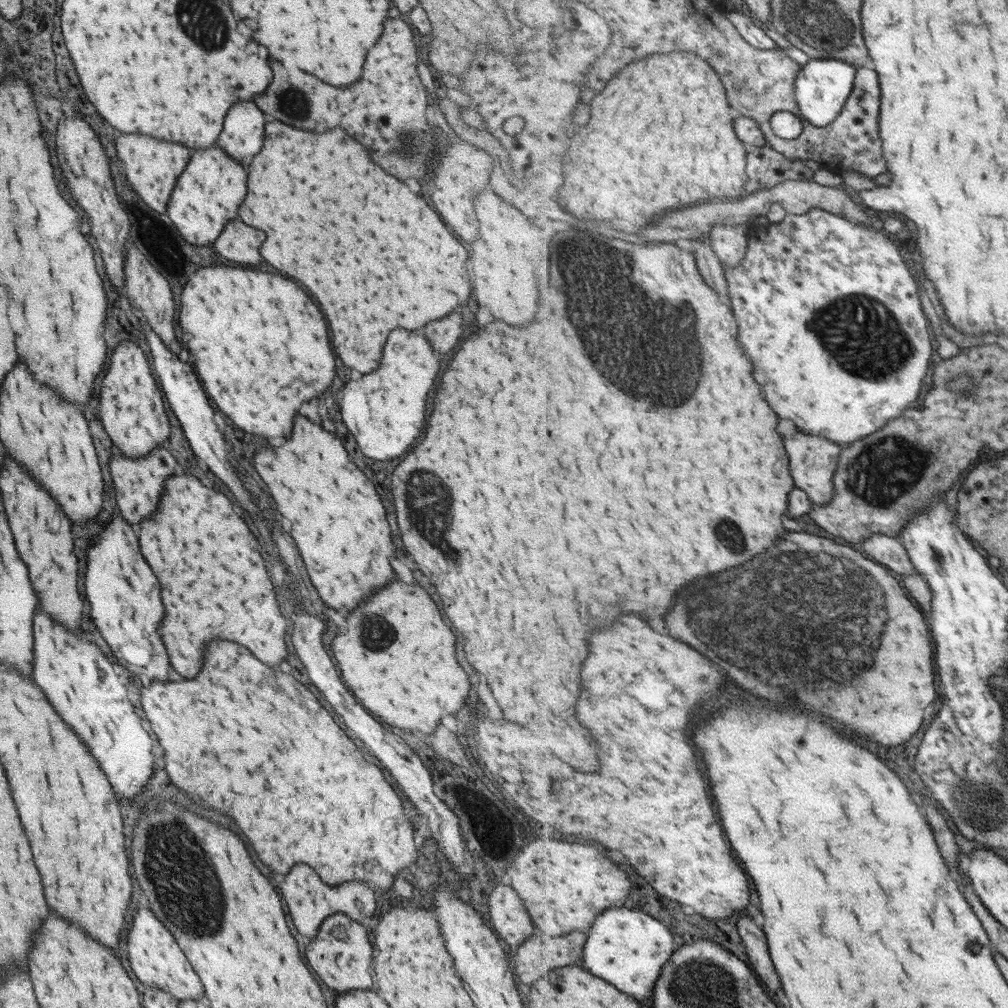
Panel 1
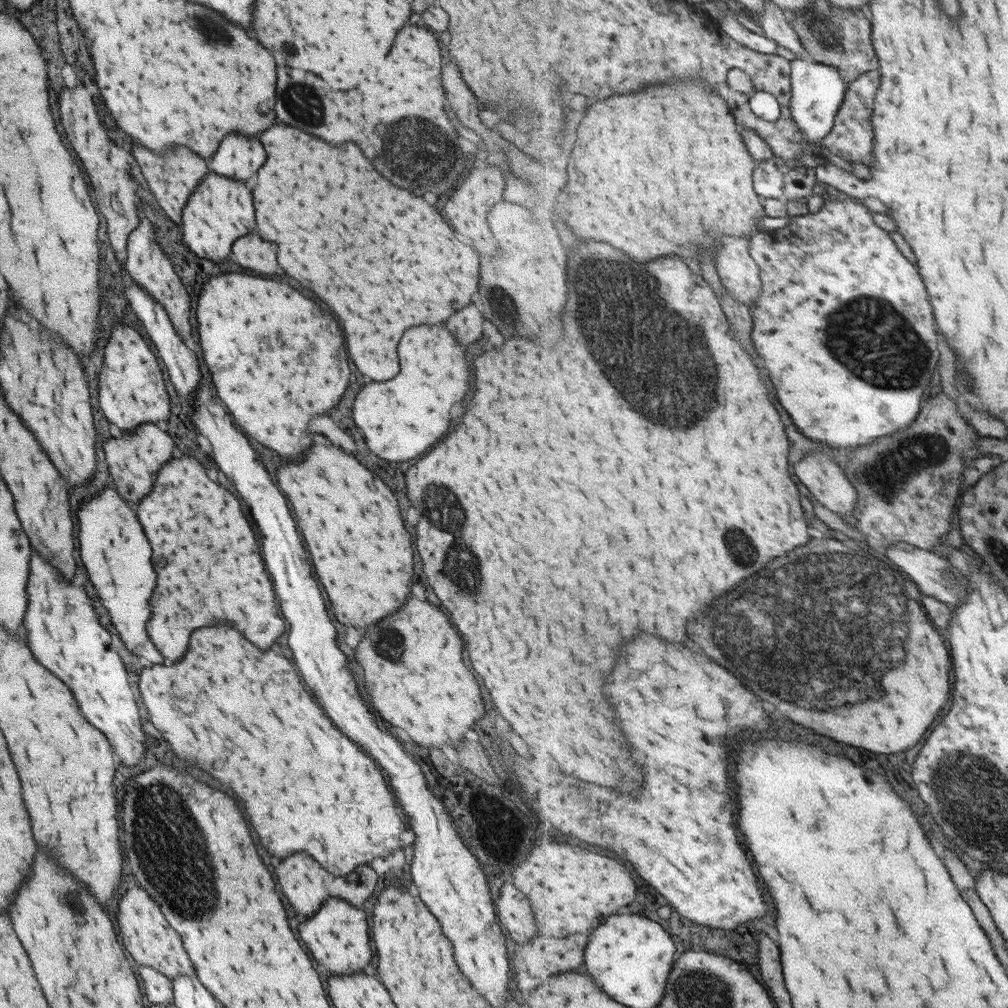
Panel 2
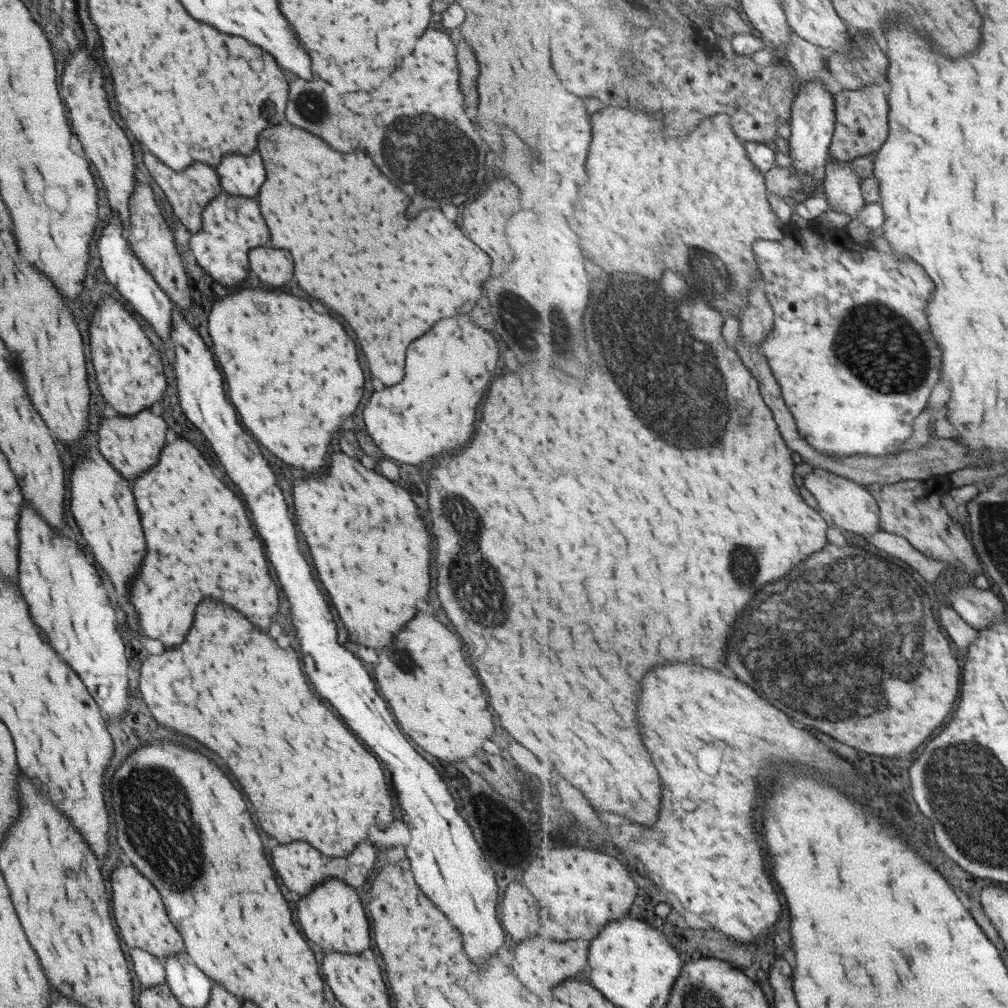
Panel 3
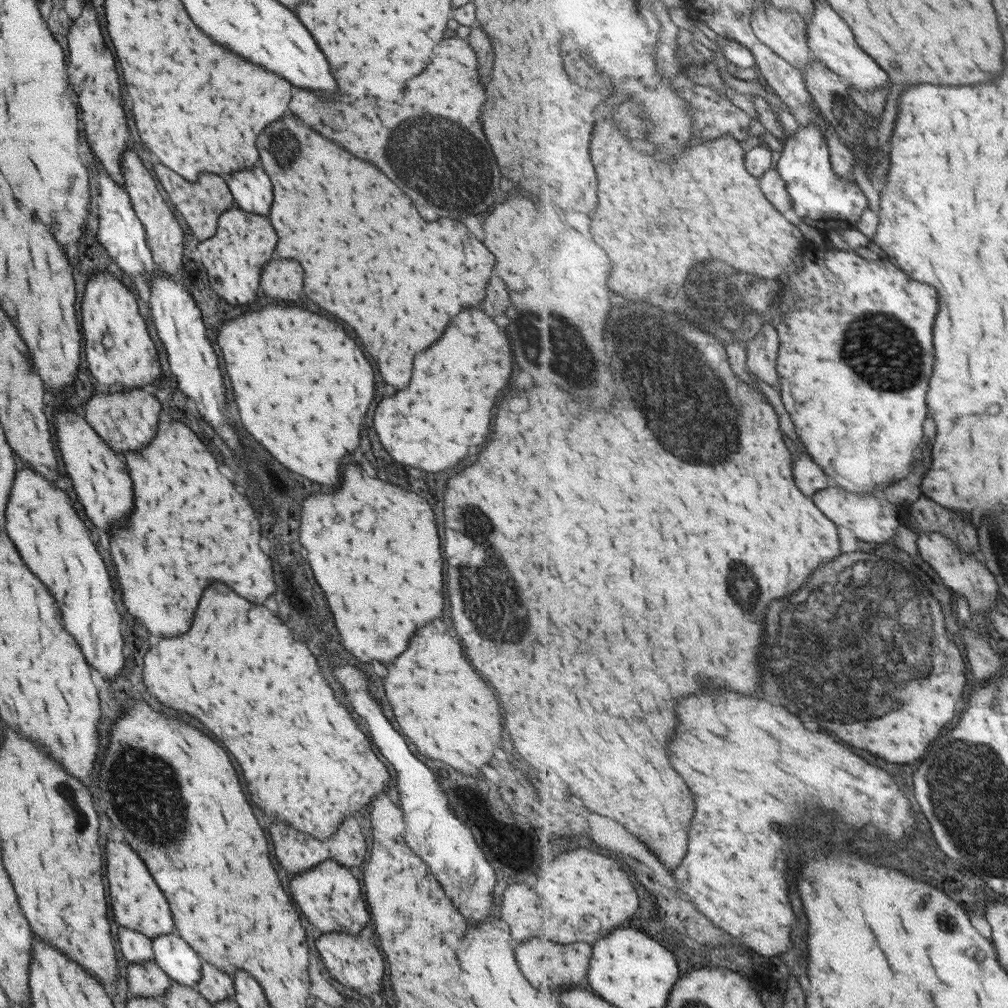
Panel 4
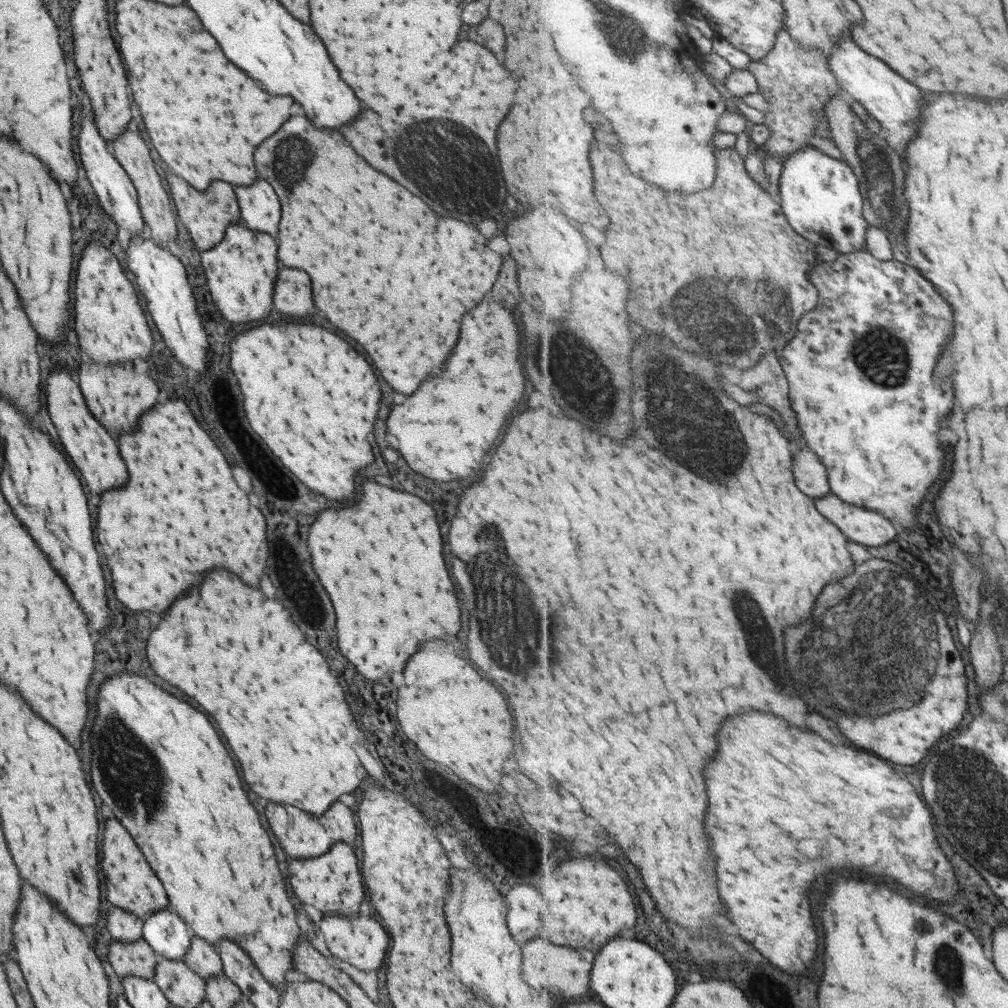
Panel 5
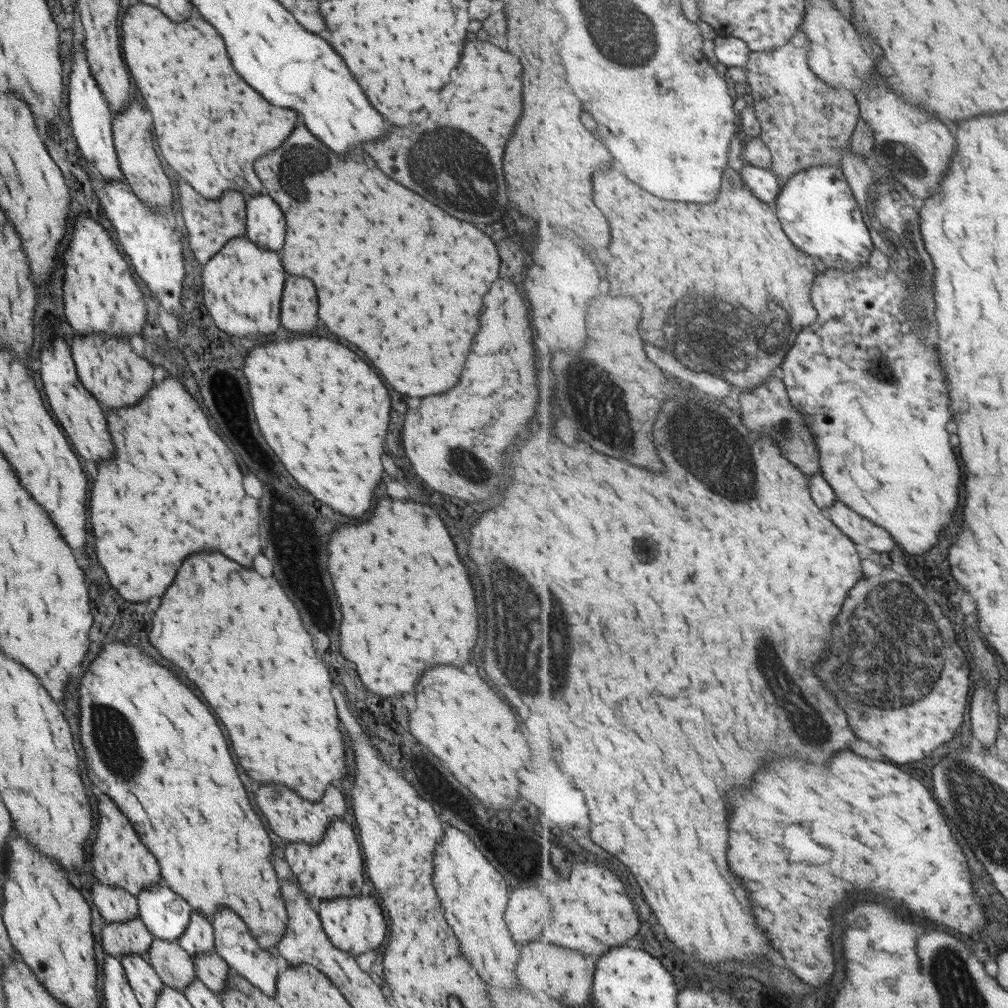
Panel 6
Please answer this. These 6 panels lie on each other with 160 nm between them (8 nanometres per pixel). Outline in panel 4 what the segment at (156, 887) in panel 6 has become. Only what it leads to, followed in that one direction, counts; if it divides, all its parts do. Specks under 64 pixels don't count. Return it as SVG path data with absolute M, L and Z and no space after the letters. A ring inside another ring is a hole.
M173 930L151 938L154 963L181 986L196 988L201 976L200 958Z

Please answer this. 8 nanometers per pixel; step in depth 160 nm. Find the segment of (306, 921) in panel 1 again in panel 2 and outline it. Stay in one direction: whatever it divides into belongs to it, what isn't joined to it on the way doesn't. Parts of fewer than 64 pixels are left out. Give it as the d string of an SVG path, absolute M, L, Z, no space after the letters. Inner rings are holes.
M303 852L281 860L279 866L275 868L275 876L277 876L277 884L281 884L283 896L289 900L289 904L295 908L299 916L313 916L324 900L331 897L340 898L355 908L360 908L375 890L375 881L379 878L369 864L360 864L347 876L333 876L324 868L321 870L321 866L313 858L305 856Z

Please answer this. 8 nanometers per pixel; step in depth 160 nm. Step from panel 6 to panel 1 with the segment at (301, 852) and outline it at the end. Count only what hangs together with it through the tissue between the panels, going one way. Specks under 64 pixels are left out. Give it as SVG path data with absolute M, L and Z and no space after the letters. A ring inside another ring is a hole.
M336 912L320 924L315 938L305 948L305 960L309 968L334 994L371 988L369 962L372 949L369 940L366 939L363 924L365 923L351 920L349 916Z

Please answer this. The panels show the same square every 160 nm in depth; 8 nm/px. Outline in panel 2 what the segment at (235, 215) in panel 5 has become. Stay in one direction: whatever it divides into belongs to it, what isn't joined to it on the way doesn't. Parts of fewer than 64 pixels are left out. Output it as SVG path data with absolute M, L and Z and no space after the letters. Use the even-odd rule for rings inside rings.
M133 146L132 155L137 160L137 166L146 180L149 192L153 194L159 208L176 224L180 224L181 209L185 206L185 201L190 192L195 188L200 180L205 178L205 173L209 171L207 164L197 158L191 150L187 148L169 148L165 154L153 154L143 146Z

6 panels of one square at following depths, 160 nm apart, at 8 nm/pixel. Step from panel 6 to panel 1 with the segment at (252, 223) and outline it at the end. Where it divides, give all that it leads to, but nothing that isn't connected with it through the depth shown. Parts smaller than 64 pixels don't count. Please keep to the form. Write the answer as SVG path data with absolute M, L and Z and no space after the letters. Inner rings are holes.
M235 102L223 120L217 144L237 162L259 152L263 140L263 114L253 102Z

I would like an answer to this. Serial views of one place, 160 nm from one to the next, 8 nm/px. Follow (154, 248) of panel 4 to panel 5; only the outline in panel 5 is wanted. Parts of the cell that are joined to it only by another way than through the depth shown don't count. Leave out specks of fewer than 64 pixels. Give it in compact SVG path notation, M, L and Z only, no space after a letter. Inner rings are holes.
M123 132L110 144L113 158L121 165L127 177L136 190L136 201L140 217L145 224L146 234L157 246L166 246L174 242L176 238L175 218L171 213L171 202L167 192L161 187L161 180L153 167L153 160L149 158L149 150L143 144L141 136L137 132Z

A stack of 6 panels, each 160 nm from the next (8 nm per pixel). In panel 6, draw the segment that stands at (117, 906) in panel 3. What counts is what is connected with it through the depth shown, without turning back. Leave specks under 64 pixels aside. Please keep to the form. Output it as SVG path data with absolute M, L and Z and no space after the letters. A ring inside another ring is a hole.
M107 796L97 800L97 833L94 846L91 847L91 866L93 876L101 884L116 886L126 890L131 896L137 896L142 888L152 886L160 880L159 867L155 857L141 844L129 820L121 811L113 806Z

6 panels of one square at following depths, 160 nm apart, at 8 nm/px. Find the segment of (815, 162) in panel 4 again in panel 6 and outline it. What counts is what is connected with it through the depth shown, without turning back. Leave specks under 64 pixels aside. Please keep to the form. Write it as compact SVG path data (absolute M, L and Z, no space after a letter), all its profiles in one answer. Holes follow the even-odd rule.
M839 165L812 166L793 175L791 180L783 183L775 209L791 240L801 250L813 255L816 260L822 261L827 268L852 271L863 263L869 263L870 256L875 248L872 233L865 222L864 213L852 186L849 185L844 169Z

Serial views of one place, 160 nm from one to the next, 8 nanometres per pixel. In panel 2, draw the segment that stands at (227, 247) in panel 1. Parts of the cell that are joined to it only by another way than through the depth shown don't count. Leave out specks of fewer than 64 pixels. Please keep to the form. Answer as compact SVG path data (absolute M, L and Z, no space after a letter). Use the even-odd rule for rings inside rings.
M247 234L236 238L230 246L231 260L255 270L259 274L275 274L277 264L275 264L275 252L277 246L271 242L263 242L257 234Z

